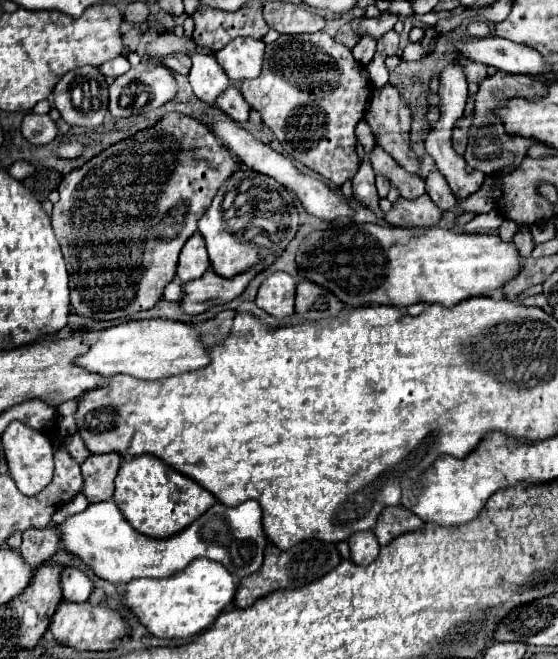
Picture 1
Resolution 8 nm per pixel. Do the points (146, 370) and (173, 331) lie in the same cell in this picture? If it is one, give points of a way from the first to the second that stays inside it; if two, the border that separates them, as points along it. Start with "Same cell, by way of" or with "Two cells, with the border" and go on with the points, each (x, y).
Same cell, by way of (157, 349)

